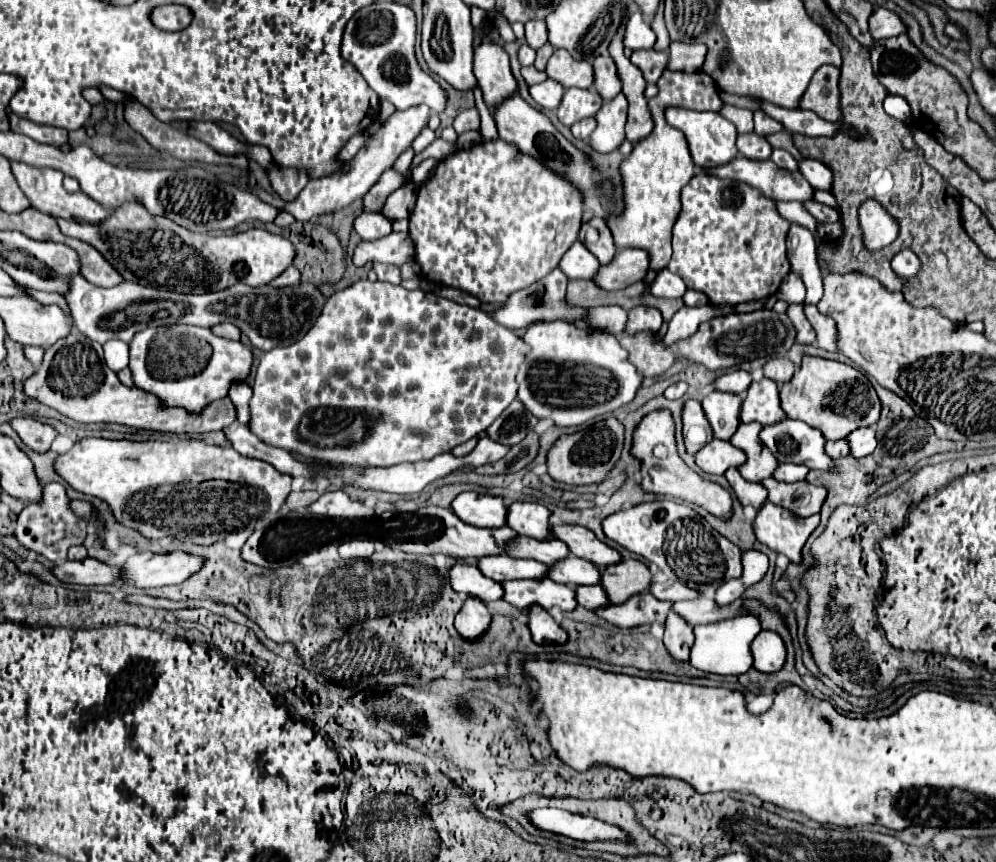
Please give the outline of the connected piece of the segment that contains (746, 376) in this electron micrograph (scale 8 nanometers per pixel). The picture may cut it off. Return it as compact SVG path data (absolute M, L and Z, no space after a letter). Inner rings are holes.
M736 369L736 371L728 371L724 375L718 377L718 381L714 383L714 387L718 391L728 391L728 393L736 393L736 395L744 395L746 389L752 383L752 375L748 371Z

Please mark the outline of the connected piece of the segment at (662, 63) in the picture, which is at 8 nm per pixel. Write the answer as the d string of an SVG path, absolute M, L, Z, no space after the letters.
M640 49L632 53L630 61L642 71L646 83L656 83L668 65L668 53L664 51L660 53L654 49Z

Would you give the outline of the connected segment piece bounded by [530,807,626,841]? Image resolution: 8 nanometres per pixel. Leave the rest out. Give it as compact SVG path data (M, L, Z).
M536 809L530 813L530 821L544 831L560 833L572 839L582 839L582 841L608 841L608 839L626 839L626 835L608 823L602 823L594 817L584 817L576 815L564 809Z

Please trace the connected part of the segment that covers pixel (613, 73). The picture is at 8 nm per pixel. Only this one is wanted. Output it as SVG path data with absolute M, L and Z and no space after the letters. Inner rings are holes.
M598 55L594 59L594 89L602 99L612 99L622 89L616 63L610 55Z

